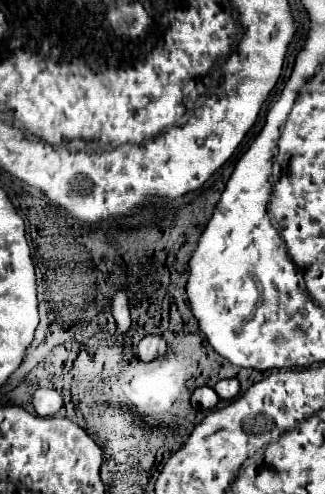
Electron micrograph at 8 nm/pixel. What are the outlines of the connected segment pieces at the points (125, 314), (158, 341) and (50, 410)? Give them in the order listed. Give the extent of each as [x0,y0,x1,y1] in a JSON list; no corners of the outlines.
[[112,289,130,333],[138,335,166,361],[32,389,62,417]]

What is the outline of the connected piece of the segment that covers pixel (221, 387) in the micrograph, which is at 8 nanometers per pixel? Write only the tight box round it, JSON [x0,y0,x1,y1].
[214,379,240,399]

